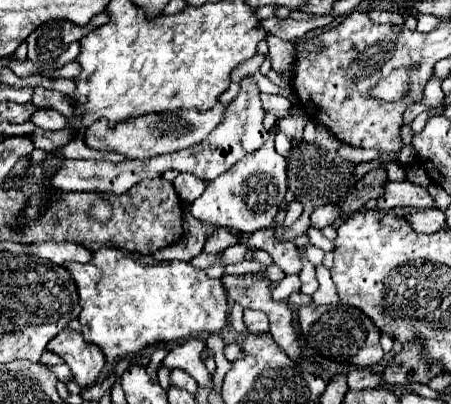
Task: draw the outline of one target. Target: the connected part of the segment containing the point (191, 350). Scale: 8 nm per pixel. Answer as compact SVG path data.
M196 339L196 341L186 341L184 345L172 349L172 351L166 355L166 359L162 361L162 365L170 367L170 369L176 369L176 367L178 367L178 369L186 371L188 375L192 375L192 377L198 381L198 385L202 385L202 387L212 387L212 385L214 385L214 383L212 383L212 375L206 371L204 363L202 363L202 359L200 359L200 351L202 351L204 347L206 347L206 343L200 341L200 339Z

